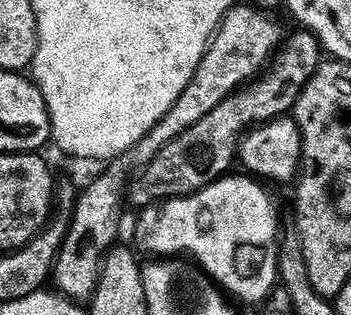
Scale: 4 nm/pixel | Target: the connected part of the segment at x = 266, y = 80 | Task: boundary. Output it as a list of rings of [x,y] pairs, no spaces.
[[[299,29],[299,34],[294,34],[283,41],[280,49],[270,59],[270,65],[254,79],[253,82],[242,87],[238,93],[228,96],[224,104],[218,104],[200,120],[200,124],[192,124],[188,132],[176,136],[172,144],[168,144],[158,155],[146,165],[146,169],[141,171],[131,181],[128,187],[128,202],[137,208],[145,208],[154,205],[155,202],[164,202],[168,198],[187,198],[189,194],[194,194],[198,190],[203,190],[206,186],[211,186],[213,182],[219,182],[222,178],[231,173],[230,170],[236,166],[238,157],[238,145],[246,137],[248,131],[262,125],[263,122],[271,122],[277,118],[287,117],[293,111],[294,105],[300,100],[300,94],[304,92],[306,85],[324,61],[324,51],[318,37],[311,34],[309,30]]]

